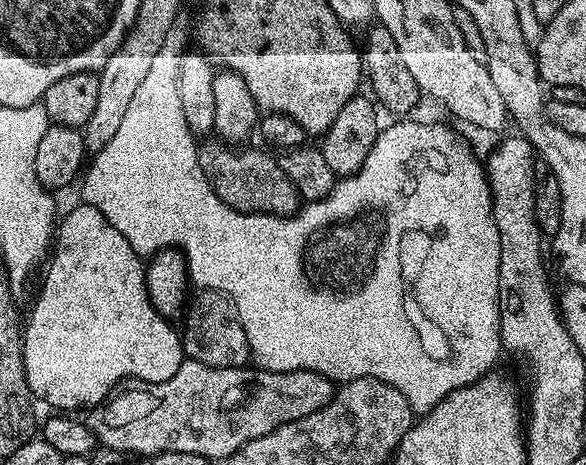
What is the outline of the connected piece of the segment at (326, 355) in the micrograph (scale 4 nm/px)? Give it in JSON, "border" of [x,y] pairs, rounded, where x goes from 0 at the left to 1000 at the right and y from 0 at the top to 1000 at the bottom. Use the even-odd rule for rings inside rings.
{"border":[[[299,47],[290,65],[278,99],[266,110],[261,135],[254,144],[254,153],[247,161],[247,170],[241,172],[239,185],[232,191],[232,202],[225,209],[225,219],[220,222],[218,237],[213,239],[212,254],[206,256],[206,269],[200,275],[200,286],[193,290],[191,305],[177,314],[160,338],[152,346],[150,359],[145,363],[143,376],[138,381],[137,398],[140,396],[138,428],[145,437],[155,439],[164,452],[171,452],[171,460],[177,460],[177,469],[184,469],[184,477],[191,477],[191,486],[198,486],[198,495],[205,495],[205,503],[212,503],[212,512],[218,512],[218,529],[225,529],[225,538],[244,555],[258,555],[275,542],[278,535],[295,535],[302,529],[317,559],[317,576],[323,585],[323,609],[345,624],[370,624],[386,630],[392,639],[394,654],[399,656],[399,669],[406,690],[413,695],[416,718],[423,727],[423,744],[427,746],[427,763],[432,781],[439,789],[451,796],[464,796],[466,800],[497,800],[498,796],[526,796],[527,800],[543,800],[548,809],[558,809],[572,822],[589,822],[592,817],[606,817],[608,813],[621,813],[633,809],[648,822],[662,822],[662,830],[669,830],[676,839],[683,839],[683,847],[689,847],[689,856],[696,865],[696,873],[710,890],[725,890],[739,882],[754,860],[759,860],[765,847],[771,847],[778,839],[785,839],[792,830],[809,826],[814,817],[823,815],[838,798],[836,791],[850,774],[850,763],[858,763],[857,729],[850,712],[853,710],[853,658],[850,656],[850,600],[853,598],[853,503],[846,495],[846,477],[843,475],[843,426],[836,417],[836,394],[829,387],[829,372],[824,355],[809,346],[809,335],[759,275],[754,267],[718,267],[713,258],[700,258],[706,254],[686,254],[681,267],[666,267],[647,282],[642,305],[635,314],[635,323],[628,331],[628,340],[621,344],[621,357],[604,378],[592,378],[578,385],[556,424],[549,430],[522,434],[510,445],[509,454],[498,465],[459,465],[457,460],[423,460],[422,456],[404,456],[396,452],[382,434],[375,434],[375,426],[362,409],[362,400],[355,391],[355,383],[348,383],[348,374],[338,355],[338,310],[328,299],[328,286],[321,262],[314,254],[314,237],[307,237],[307,194],[304,178],[307,176],[307,133],[311,131],[311,114],[319,110],[317,77],[321,86],[321,60],[311,54],[311,47]]]}

